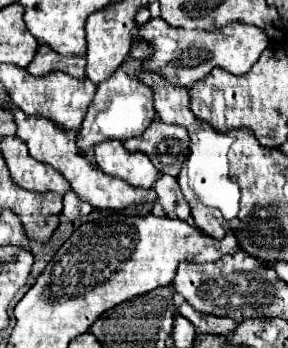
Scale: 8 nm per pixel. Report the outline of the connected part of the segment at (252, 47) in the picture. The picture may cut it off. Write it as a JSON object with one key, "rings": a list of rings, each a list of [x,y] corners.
{"rings":[[[151,18],[139,28],[139,36],[147,40],[153,50],[153,58],[145,62],[145,68],[159,70],[167,82],[187,88],[205,78],[213,68],[223,68],[235,76],[243,76],[271,42],[261,28],[249,24],[233,22],[221,30],[185,30],[169,26],[163,18]]]}

